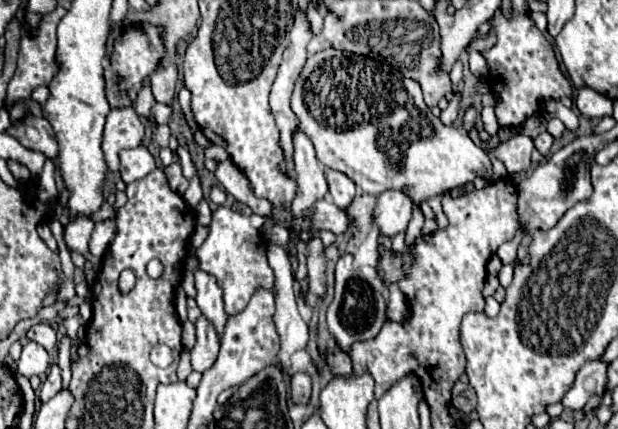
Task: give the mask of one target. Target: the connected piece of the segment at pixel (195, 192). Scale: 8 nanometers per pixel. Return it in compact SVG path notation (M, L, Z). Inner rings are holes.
M198 173L192 175L190 185L188 185L188 189L186 189L186 193L184 193L182 197L186 199L186 203L188 203L190 207L196 207L196 205L202 201L202 189L200 189L200 175L198 175Z

